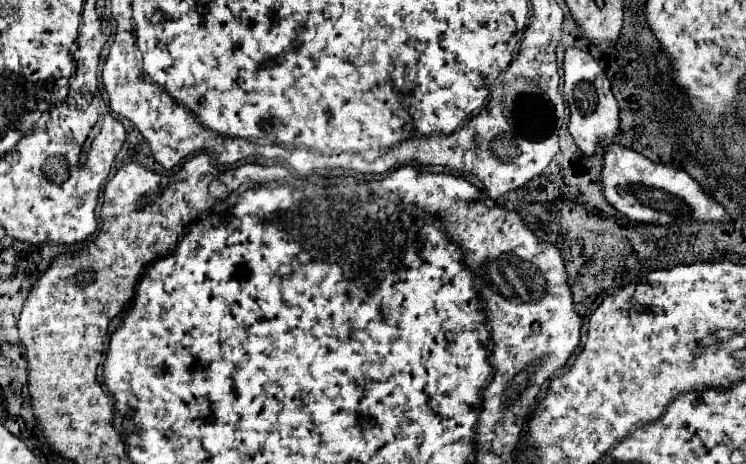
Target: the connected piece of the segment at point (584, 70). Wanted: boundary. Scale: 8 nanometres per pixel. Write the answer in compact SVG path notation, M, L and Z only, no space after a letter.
M568 48L564 56L564 96L570 106L570 124L568 130L574 136L576 146L586 154L594 156L596 146L618 134L618 102L610 90L610 80L602 66L588 54L578 48Z

